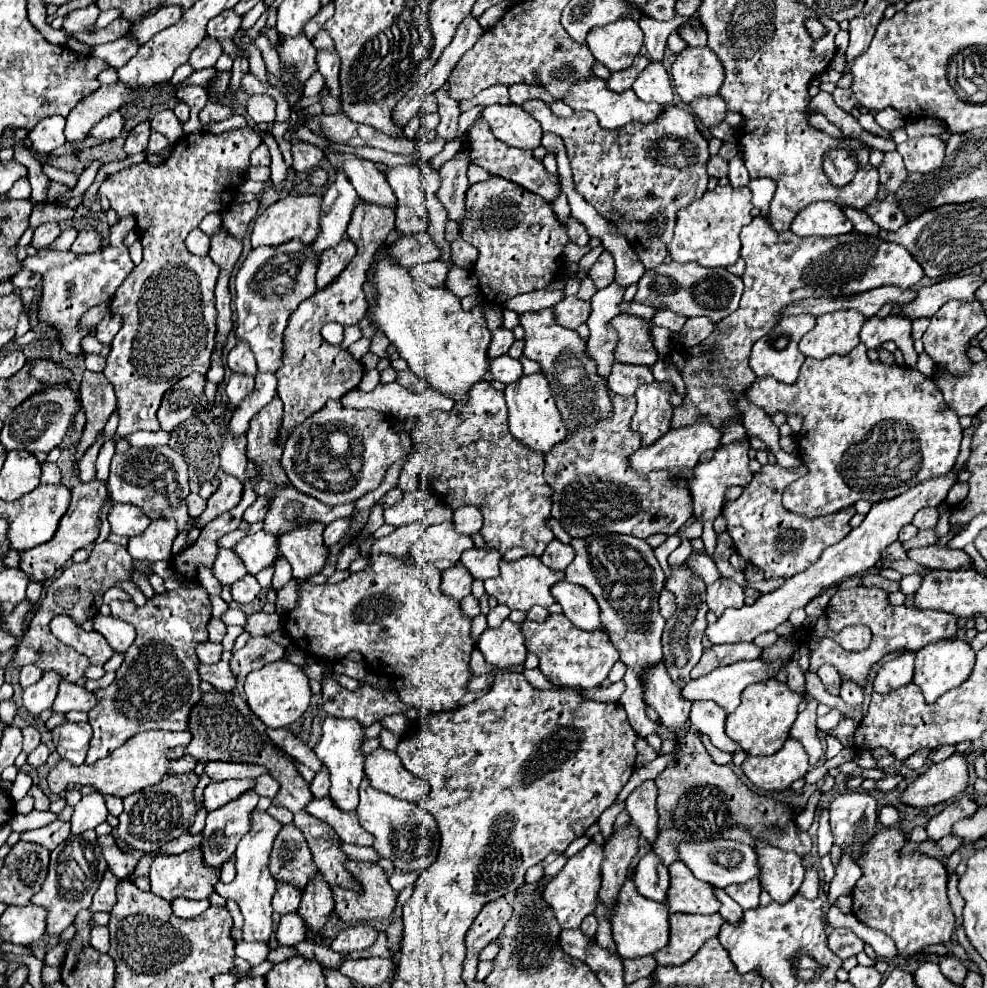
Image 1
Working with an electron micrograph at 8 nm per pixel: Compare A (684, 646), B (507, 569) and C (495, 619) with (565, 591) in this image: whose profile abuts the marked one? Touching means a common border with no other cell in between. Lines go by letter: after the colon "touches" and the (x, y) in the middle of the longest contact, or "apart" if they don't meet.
A: apart
B: touches (551, 589)
C: apart

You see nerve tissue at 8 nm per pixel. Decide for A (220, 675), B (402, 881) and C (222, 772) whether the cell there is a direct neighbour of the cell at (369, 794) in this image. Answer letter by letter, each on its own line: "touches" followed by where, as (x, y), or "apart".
A: apart
B: touches (408, 872)
C: apart

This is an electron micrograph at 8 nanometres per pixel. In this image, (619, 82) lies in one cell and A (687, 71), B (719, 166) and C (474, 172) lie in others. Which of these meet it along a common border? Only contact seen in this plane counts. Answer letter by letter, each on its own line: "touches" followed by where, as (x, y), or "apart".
A: apart
B: apart
C: apart

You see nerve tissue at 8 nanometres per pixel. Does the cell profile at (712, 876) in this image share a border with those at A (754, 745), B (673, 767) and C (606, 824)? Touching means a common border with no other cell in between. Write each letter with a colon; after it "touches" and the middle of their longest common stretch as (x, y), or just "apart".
A: apart
B: touches (712, 839)
C: apart

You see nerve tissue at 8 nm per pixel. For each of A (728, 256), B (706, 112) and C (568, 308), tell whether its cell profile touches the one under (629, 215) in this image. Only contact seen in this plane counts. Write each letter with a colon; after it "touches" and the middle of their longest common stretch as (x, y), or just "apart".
A: touches (676, 218)
B: touches (691, 112)
C: apart

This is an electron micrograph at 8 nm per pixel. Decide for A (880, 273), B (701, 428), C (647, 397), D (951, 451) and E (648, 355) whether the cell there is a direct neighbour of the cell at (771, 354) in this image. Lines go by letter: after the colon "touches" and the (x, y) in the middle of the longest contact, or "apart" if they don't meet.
A: touches (756, 341)
B: apart
C: apart
D: touches (782, 382)
E: apart

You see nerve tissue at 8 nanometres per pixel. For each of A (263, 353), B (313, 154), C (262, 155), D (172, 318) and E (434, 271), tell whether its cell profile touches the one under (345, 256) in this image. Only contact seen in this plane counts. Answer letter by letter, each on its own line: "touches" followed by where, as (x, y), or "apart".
A: touches (315, 275)
B: apart
C: apart
D: apart
E: apart

